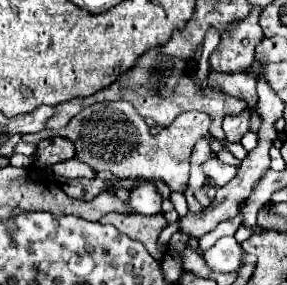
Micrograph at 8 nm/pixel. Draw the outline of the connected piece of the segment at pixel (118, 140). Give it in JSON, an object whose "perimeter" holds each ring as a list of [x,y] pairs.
{"perimeter":[[[128,101],[94,103],[80,111],[70,123],[60,131],[44,129],[34,135],[22,135],[26,143],[38,143],[48,137],[66,137],[74,143],[74,159],[90,165],[94,171],[108,171],[116,177],[146,177],[164,179],[172,191],[184,191],[188,179],[188,157],[198,139],[208,135],[210,117],[200,111],[190,111],[180,115],[170,127],[162,129],[158,135],[150,133],[140,113]]]}

